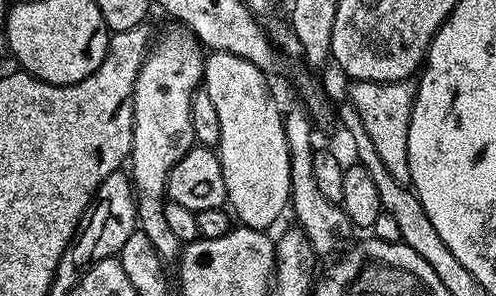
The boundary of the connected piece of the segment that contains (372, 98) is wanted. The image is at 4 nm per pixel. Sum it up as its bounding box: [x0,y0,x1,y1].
[349,78,416,183]

